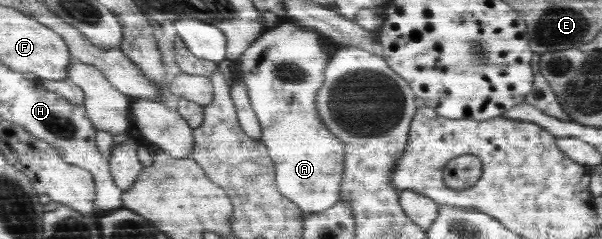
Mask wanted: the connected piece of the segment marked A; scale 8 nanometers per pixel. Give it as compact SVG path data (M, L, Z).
M280 21L277 26L264 30L259 37L235 60L235 70L248 86L248 97L262 127L260 140L267 145L275 162L276 184L285 197L310 214L325 212L339 203L344 179L345 148L343 142L321 121L316 108L317 93L324 84L325 68L331 59L320 32L299 23Z

